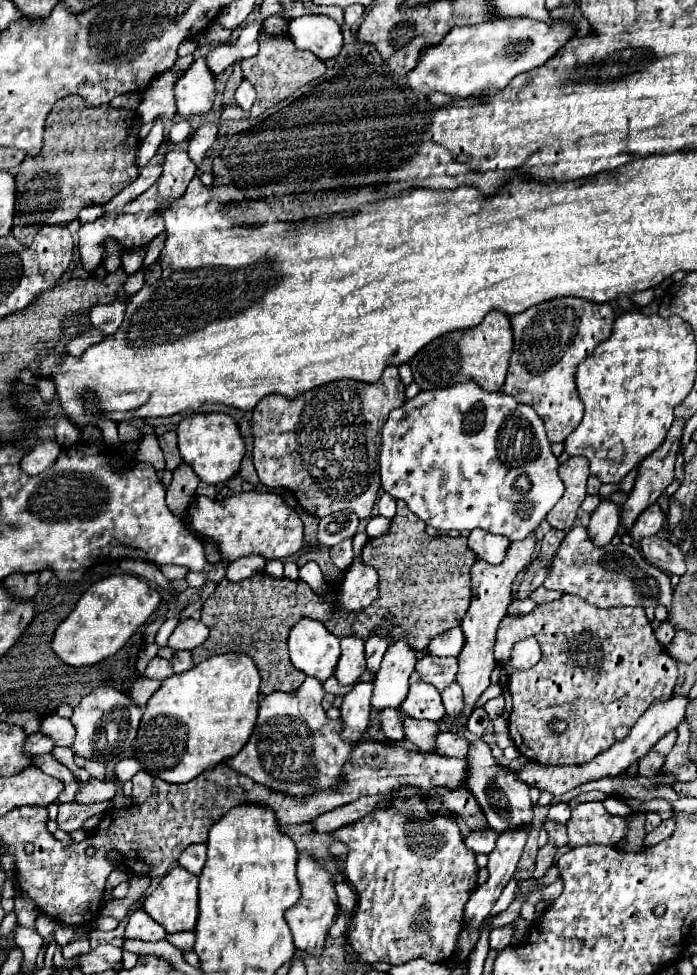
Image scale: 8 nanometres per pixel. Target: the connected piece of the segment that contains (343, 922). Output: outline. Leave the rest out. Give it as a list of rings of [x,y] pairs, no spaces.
[[[340,881],[340,883],[336,883],[336,895],[338,895],[340,913],[338,913],[336,923],[330,929],[330,935],[332,937],[342,937],[342,935],[346,935],[346,929],[348,929],[348,925],[352,921],[352,915],[354,915],[356,893],[354,893],[354,889],[346,881]]]

